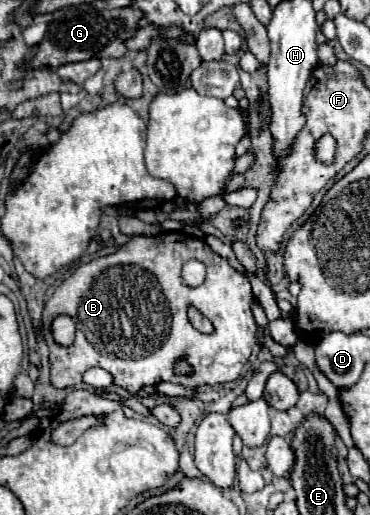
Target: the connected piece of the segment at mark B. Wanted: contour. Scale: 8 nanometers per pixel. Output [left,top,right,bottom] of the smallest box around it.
[42,232,256,394]

